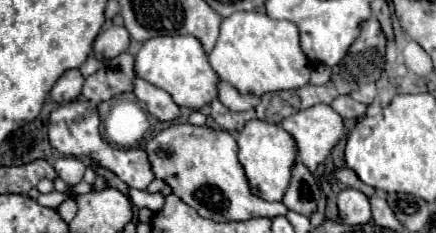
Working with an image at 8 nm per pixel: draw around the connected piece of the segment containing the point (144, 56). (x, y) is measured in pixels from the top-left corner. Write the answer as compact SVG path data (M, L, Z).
M167 35L145 41L135 55L135 73L151 85L165 89L179 107L187 107L191 111L199 111L217 99L219 77L209 65L201 41L193 35Z

